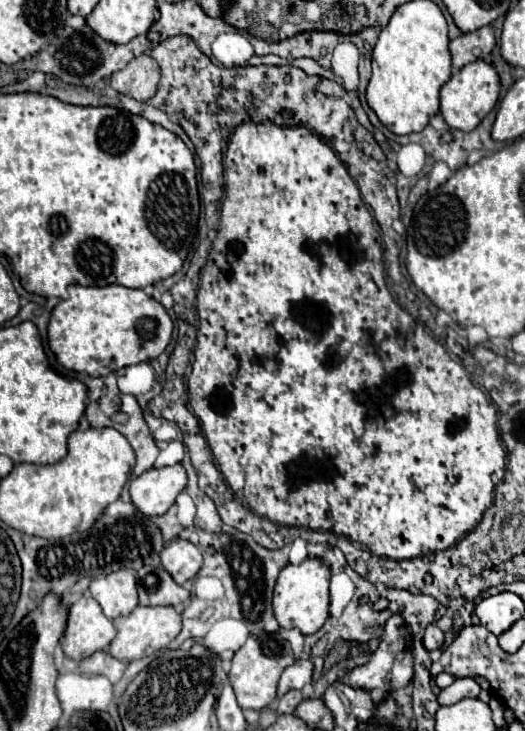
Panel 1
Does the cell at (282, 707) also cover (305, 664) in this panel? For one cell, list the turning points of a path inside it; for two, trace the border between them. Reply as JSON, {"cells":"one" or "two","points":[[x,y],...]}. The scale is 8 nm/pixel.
{"cells":"two","points":[[277,699],[283,697],[283,695],[285,695],[285,693],[288,693],[289,691],[301,690]]}

